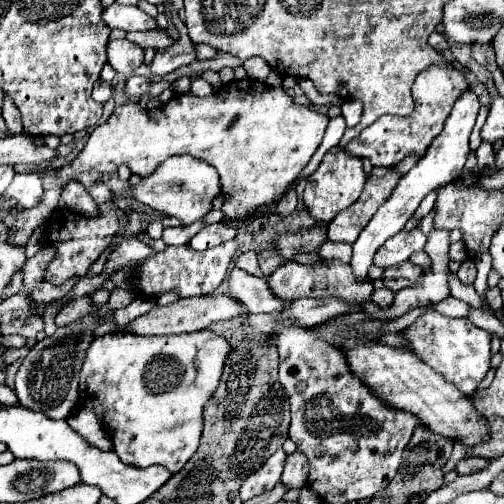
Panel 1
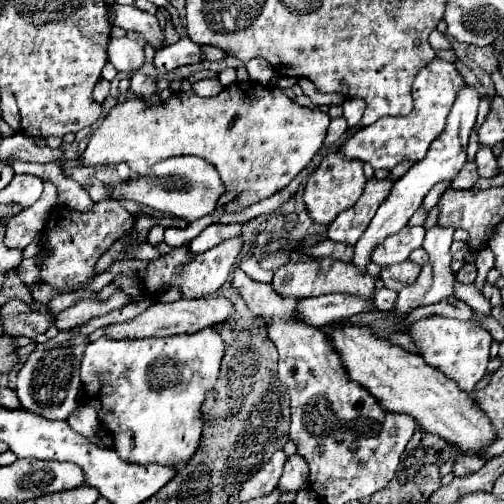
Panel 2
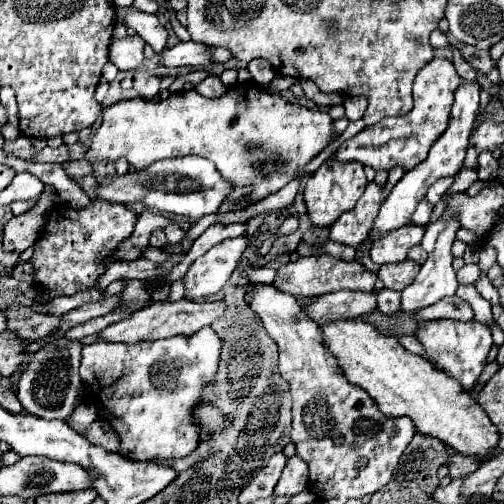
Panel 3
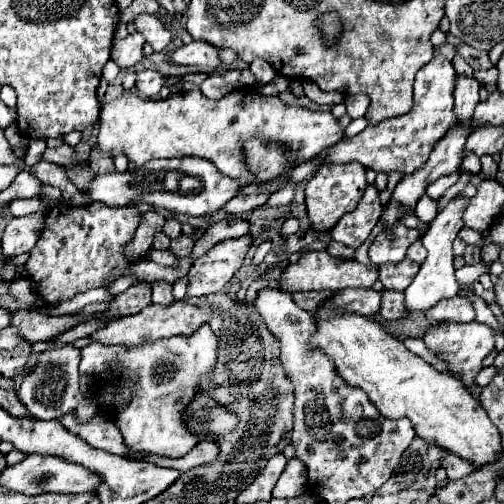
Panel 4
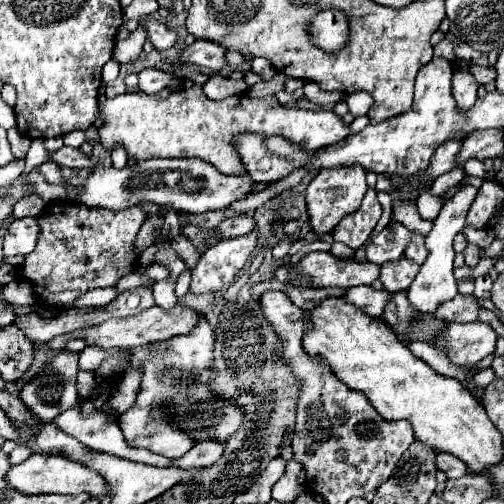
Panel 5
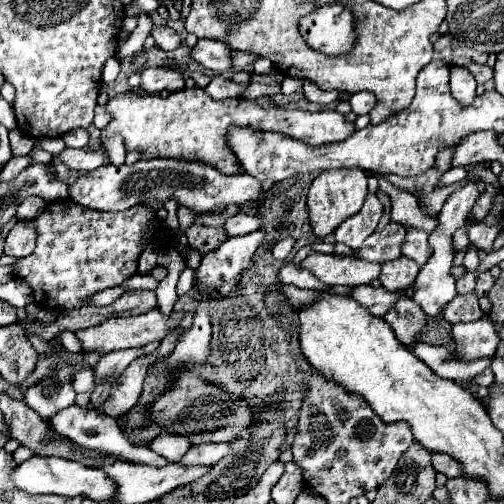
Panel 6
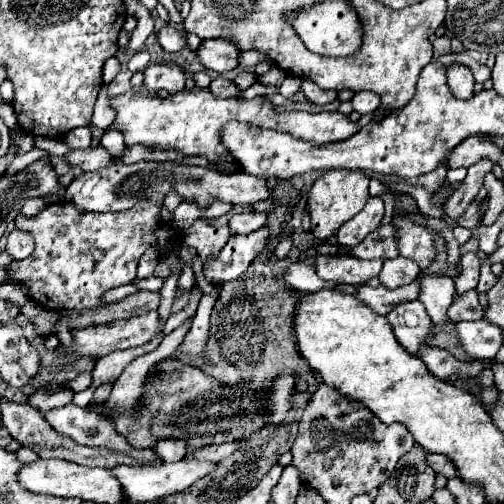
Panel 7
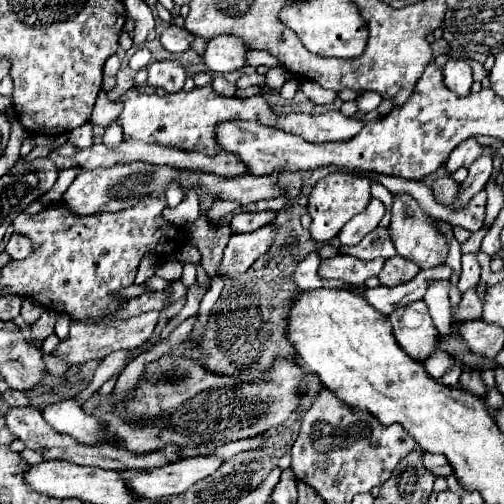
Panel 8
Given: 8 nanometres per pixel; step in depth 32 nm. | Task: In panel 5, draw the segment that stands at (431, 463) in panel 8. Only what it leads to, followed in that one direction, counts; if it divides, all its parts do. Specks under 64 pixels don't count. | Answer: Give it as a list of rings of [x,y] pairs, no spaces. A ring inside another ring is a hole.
[[[440,452],[440,454],[436,456],[436,466],[438,466],[438,470],[442,470],[448,478],[460,478],[460,476],[468,474],[466,464],[464,464],[462,460],[458,460],[456,456],[452,456],[452,454]]]

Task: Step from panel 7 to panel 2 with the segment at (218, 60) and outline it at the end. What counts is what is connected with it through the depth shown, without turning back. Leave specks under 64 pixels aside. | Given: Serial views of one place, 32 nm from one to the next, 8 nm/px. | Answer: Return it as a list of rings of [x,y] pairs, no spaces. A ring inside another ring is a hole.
[[[180,38],[172,46],[164,46],[154,56],[154,66],[158,70],[174,70],[184,64],[198,64],[204,62],[204,52],[200,44],[194,44],[190,38]]]

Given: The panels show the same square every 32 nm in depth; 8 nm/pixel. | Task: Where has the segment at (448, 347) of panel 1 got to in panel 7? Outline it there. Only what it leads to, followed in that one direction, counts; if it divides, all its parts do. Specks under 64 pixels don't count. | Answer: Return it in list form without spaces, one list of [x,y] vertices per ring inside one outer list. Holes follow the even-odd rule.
[[[484,318],[476,322],[458,322],[456,332],[466,354],[474,358],[492,360],[502,346],[502,328]]]

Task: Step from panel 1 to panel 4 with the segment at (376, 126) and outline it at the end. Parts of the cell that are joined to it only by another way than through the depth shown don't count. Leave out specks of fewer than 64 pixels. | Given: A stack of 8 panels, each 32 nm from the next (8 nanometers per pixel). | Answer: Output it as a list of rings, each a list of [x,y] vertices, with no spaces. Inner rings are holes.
[[[432,58],[418,74],[414,82],[414,106],[408,114],[388,118],[376,126],[366,126],[360,134],[344,138],[324,154],[324,164],[350,164],[358,162],[364,168],[374,168],[378,172],[400,172],[412,174],[416,168],[422,168],[428,162],[432,148],[446,136],[446,132],[458,122],[454,114],[454,96],[452,90],[456,85],[454,66],[444,58]],[[374,156],[374,166],[372,166]]]

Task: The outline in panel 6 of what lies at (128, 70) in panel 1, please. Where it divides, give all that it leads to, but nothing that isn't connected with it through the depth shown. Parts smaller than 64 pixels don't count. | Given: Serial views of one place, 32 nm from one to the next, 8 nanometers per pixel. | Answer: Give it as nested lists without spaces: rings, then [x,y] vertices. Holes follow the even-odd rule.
[[[140,14],[140,16],[138,16],[138,26],[136,26],[136,30],[130,34],[130,38],[128,38],[126,42],[118,44],[118,54],[116,54],[116,56],[118,56],[120,60],[126,60],[126,58],[134,58],[138,52],[142,52],[144,40],[148,38],[150,30],[152,30],[152,20],[150,20],[150,16],[148,16],[148,14]]]

